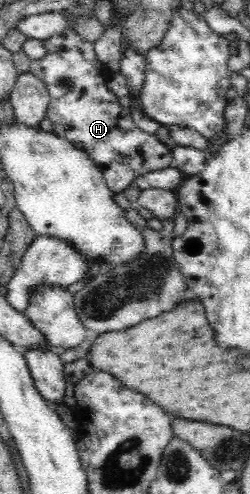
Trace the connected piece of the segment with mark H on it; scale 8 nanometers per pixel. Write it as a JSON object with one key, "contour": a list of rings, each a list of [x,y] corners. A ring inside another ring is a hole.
{"contour":[[[69,30],[63,36],[53,36],[49,39],[43,40],[43,45],[45,45],[45,49],[47,49],[47,54],[43,59],[39,59],[39,61],[32,61],[31,69],[29,72],[33,74],[35,77],[38,77],[45,85],[46,89],[49,92],[49,103],[48,103],[48,118],[53,122],[53,131],[61,137],[64,137],[67,141],[70,141],[78,150],[83,150],[87,152],[87,155],[95,165],[100,169],[101,174],[103,174],[105,183],[108,185],[108,188],[113,191],[113,193],[121,193],[125,191],[125,189],[129,189],[129,187],[133,186],[134,181],[145,175],[149,172],[156,172],[157,170],[165,169],[172,166],[172,148],[167,146],[165,142],[160,141],[153,134],[149,134],[143,130],[140,130],[135,126],[133,120],[131,120],[131,116],[126,112],[125,101],[117,97],[106,85],[107,85],[107,73],[106,67],[99,61],[97,58],[97,54],[95,54],[95,50],[93,49],[93,44],[91,42],[85,41],[75,30]],[[63,81],[71,81],[70,86],[63,86]]]}

